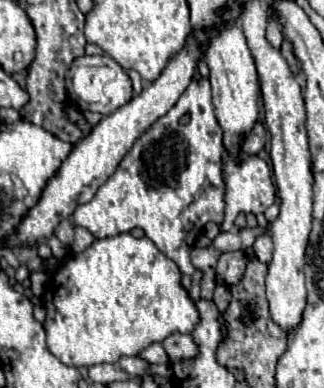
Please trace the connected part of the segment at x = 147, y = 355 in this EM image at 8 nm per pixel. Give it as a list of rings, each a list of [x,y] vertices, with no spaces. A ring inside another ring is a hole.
[[[150,344],[150,348],[144,348],[138,358],[146,360],[148,364],[168,364],[168,356],[162,348],[162,344]]]

